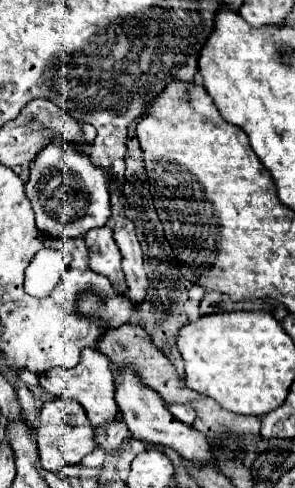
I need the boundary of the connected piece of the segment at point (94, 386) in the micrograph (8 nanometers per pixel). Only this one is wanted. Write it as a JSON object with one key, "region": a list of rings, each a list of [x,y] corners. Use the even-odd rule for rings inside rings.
{"region":[[[83,350],[81,354],[81,362],[67,370],[67,368],[53,368],[49,372],[45,372],[43,376],[39,376],[41,386],[51,392],[55,397],[65,397],[77,400],[85,412],[87,418],[91,422],[93,428],[99,428],[111,420],[115,420],[115,416],[119,414],[119,408],[115,404],[115,376],[109,368],[109,360],[105,360],[105,356],[99,350]]]}

